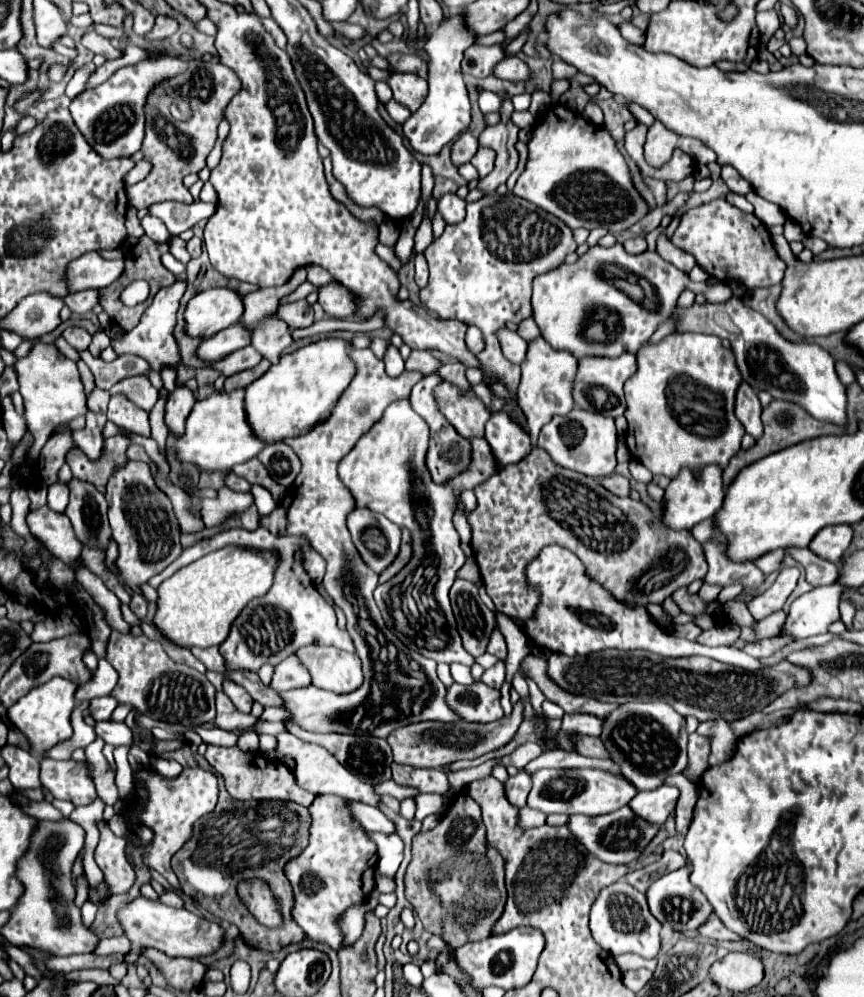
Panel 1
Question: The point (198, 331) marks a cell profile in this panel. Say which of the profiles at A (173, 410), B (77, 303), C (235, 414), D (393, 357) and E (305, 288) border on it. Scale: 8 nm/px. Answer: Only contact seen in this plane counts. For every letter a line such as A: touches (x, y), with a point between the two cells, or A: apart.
A: apart
B: apart
C: apart
D: apart
E: apart

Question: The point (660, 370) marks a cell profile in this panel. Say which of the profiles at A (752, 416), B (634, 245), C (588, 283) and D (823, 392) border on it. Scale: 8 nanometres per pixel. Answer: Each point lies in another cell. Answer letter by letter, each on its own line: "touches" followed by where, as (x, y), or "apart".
A: touches (734, 408)
B: apart
C: touches (640, 346)
D: touches (700, 332)

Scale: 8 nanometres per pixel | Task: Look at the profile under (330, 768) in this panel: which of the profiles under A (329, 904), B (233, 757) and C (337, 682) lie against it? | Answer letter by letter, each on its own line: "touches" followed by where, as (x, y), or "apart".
A: touches (331, 793)
B: touches (298, 784)
C: apart

